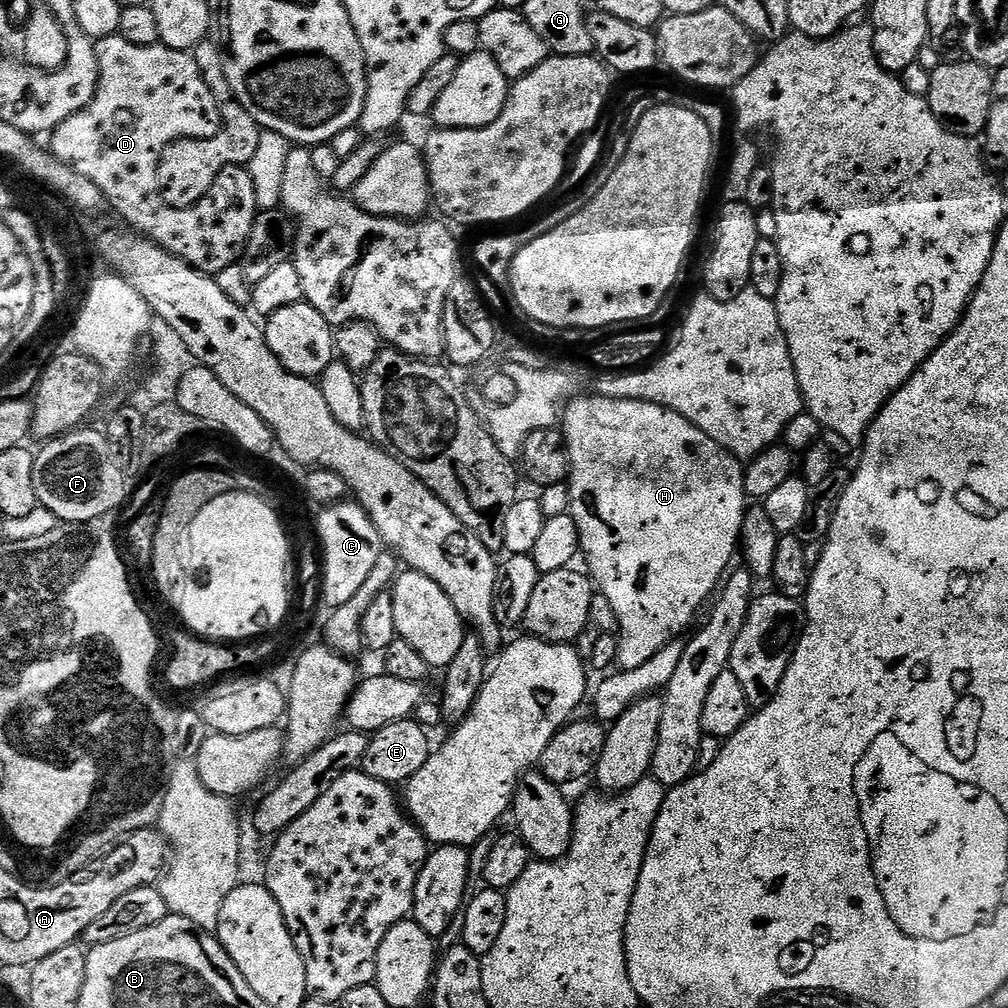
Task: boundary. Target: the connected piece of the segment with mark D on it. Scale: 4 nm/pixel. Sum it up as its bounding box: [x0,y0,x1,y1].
[50,34,258,274]

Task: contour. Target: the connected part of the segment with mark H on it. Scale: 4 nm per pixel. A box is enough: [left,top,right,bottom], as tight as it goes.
[562,395,750,672]

